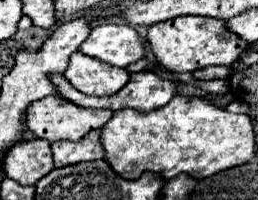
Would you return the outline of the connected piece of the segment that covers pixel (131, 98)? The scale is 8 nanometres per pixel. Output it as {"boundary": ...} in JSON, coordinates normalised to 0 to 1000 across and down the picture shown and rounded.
{"boundary":[[[547,355],[547,365],[508,365],[508,395],[500,415],[453,455],[446,475],[422,475],[422,485],[353,485],[353,475],[322,475],[314,455],[298,455],[244,375],[190,375],[190,405],[205,405],[205,425],[221,435],[221,475],[291,515],[291,525],[314,525],[314,535],[353,535],[353,545],[430,545],[430,555],[461,555],[461,545],[531,545],[531,555],[585,555],[585,545],[616,545],[624,525],[647,525],[663,505],[671,475],[686,475],[678,455],[678,425],[663,405],[640,405],[624,385],[609,385],[593,355]]]}

